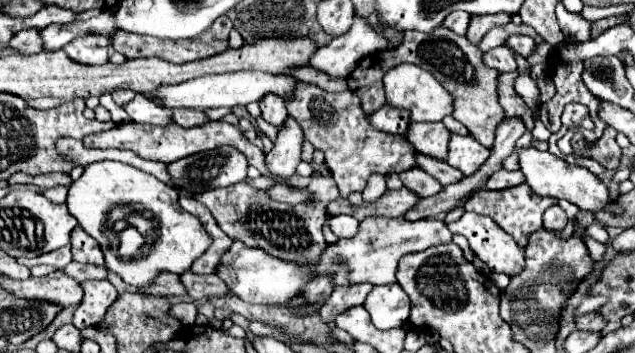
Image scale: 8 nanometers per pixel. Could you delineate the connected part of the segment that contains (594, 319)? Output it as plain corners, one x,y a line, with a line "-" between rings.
595,312
579,316
575,324
577,324
577,330
589,330
589,332
601,332
605,328
605,320

